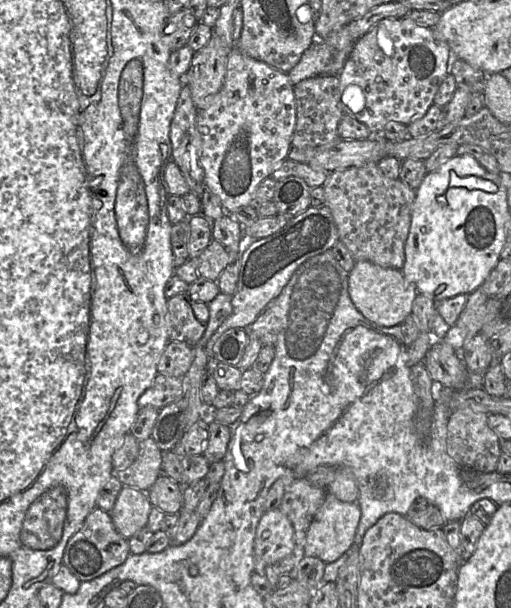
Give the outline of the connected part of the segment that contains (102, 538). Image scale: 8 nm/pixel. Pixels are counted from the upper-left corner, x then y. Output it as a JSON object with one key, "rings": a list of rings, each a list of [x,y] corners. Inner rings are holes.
{"rings":[[[98,507],[86,517],[82,528],[67,542],[63,564],[81,582],[90,581],[123,564],[130,555],[128,539],[115,528],[109,512]]]}

